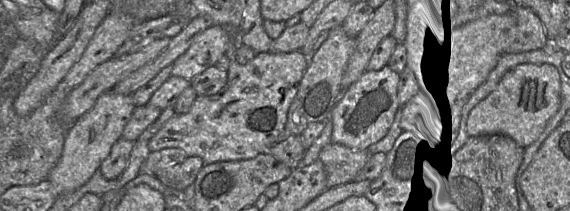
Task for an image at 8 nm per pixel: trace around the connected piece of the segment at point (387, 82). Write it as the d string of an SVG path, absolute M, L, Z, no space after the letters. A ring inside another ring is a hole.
M383 67L373 77L360 78L347 88L330 113L329 120L332 128L330 144L368 152L387 134L395 113L391 105L391 76L391 70Z

